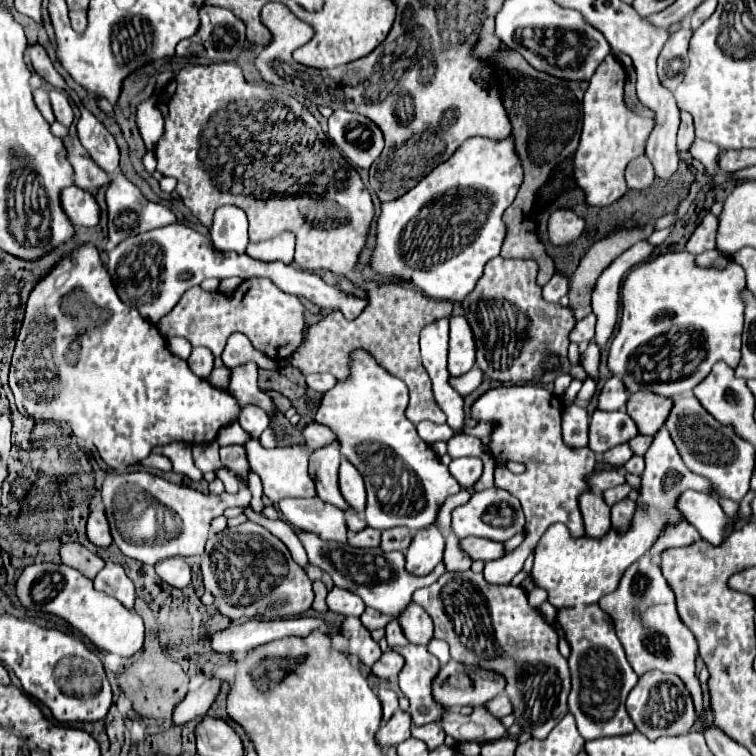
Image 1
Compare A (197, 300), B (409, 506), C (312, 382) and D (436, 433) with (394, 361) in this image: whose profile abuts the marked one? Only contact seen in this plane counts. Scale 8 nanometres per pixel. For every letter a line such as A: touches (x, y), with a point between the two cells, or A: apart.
A: touches (299, 344)
B: touches (387, 371)
C: touches (322, 372)
D: touches (431, 421)

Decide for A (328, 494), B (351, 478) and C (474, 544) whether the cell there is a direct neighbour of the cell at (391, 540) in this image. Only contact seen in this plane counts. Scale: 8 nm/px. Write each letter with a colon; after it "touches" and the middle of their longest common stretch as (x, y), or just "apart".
A: apart
B: apart
C: apart

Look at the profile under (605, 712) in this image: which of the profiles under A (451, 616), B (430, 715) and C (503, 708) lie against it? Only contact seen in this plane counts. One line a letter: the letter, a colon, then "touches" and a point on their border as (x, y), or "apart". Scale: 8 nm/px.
A: touches (570, 685)
B: apart
C: apart

